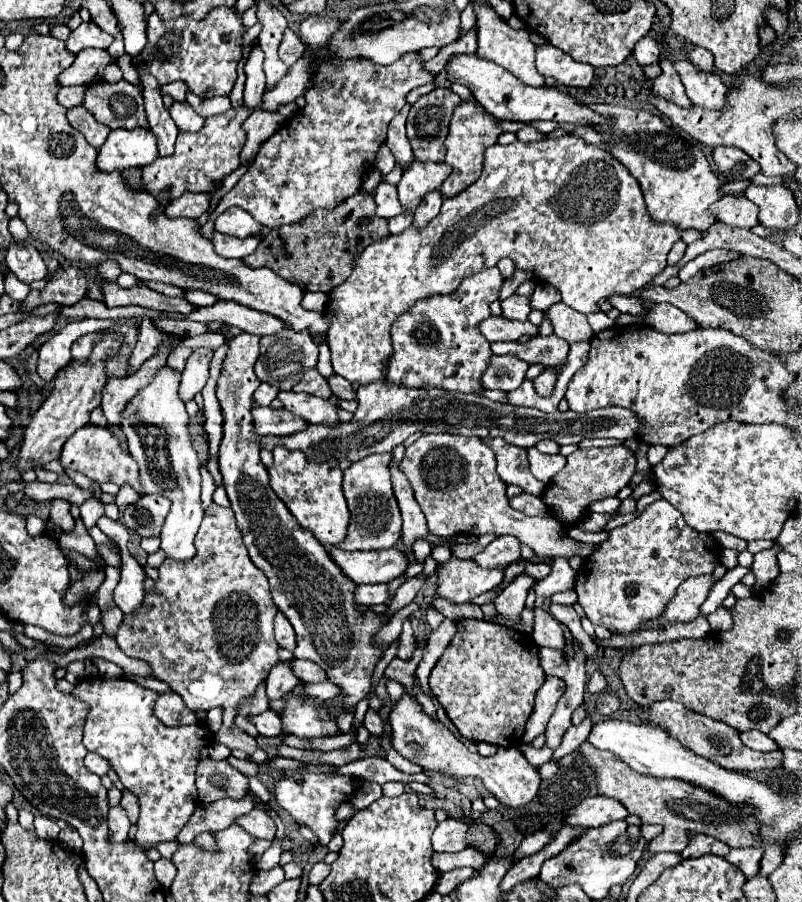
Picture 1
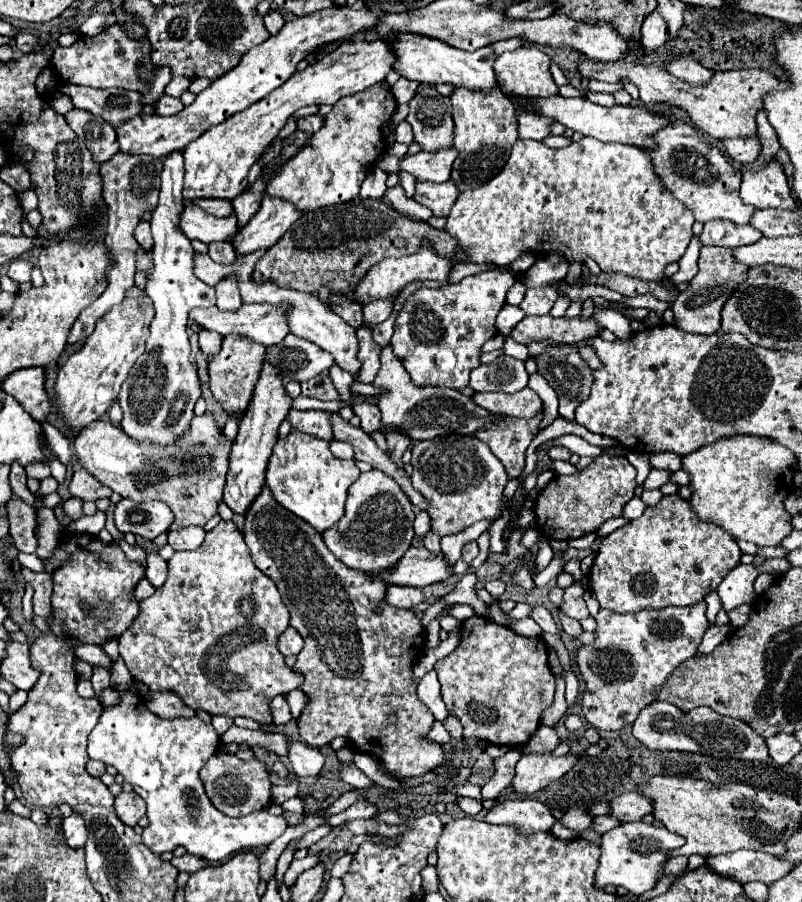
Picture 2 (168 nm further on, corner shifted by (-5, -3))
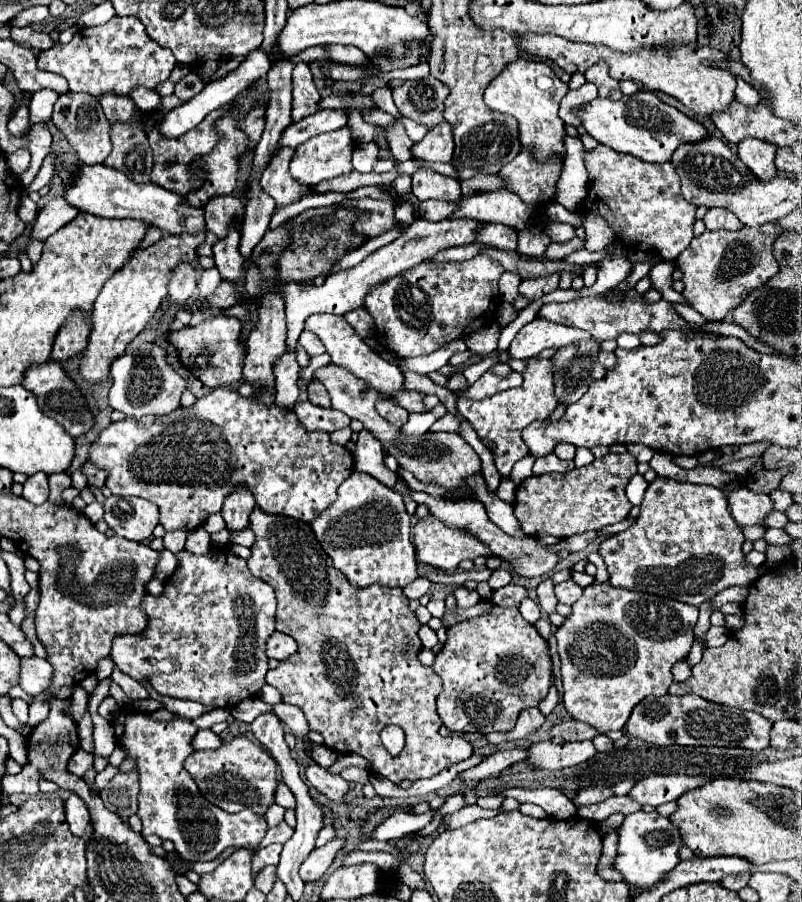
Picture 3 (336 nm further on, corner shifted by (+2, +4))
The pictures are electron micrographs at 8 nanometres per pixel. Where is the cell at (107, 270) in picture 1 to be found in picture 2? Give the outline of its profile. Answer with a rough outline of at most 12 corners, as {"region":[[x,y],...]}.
{"region":[[116,153],[100,165],[106,291],[74,321],[68,345],[134,287],[134,227],[158,203],[162,161]]}

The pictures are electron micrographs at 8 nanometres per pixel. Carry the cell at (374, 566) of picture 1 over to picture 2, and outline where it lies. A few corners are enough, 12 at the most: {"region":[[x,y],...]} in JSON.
{"region":[[410,547],[396,569],[380,579],[426,587],[446,581],[452,565],[444,553]]}

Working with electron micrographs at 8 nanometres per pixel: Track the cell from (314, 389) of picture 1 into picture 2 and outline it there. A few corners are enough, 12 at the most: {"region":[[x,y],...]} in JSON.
{"region":[[326,373],[304,381],[302,395],[320,401],[340,399]]}

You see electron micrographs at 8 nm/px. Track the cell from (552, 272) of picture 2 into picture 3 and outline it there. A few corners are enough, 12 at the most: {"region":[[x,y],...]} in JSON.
{"region":[[579,238],[551,242],[545,250],[545,258],[561,260],[571,252],[583,248]]}

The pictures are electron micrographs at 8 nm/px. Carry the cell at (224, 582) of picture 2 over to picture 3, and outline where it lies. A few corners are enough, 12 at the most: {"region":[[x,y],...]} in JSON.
{"region":[[227,546],[175,554],[115,664],[227,708],[265,684],[277,598]]}

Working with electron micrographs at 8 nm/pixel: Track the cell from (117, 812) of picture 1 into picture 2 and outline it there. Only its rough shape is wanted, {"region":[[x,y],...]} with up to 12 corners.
{"region":[[134,791],[116,795],[114,809],[122,823],[134,827],[146,803]]}

